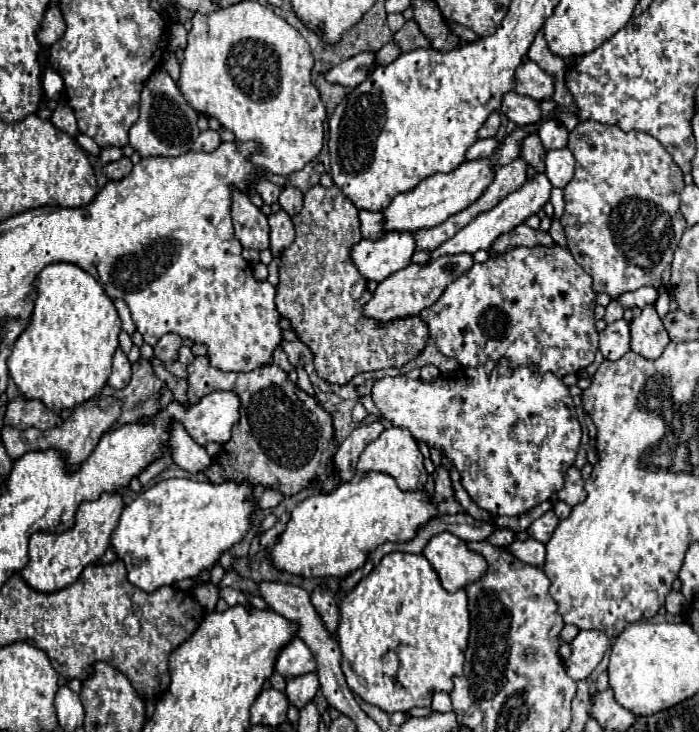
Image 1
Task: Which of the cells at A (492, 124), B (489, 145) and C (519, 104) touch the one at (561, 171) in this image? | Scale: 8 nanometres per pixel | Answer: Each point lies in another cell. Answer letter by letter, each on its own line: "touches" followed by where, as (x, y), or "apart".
A: apart
B: apart
C: apart

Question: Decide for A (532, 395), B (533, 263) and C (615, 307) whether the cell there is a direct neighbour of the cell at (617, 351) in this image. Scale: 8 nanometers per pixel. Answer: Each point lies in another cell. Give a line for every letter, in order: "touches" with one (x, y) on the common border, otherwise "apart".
A: apart
B: touches (597, 340)
C: touches (616, 320)

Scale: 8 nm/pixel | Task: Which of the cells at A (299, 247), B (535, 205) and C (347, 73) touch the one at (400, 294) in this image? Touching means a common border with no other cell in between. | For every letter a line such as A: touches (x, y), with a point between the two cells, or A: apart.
A: touches (383, 320)
B: touches (452, 254)
C: apart

